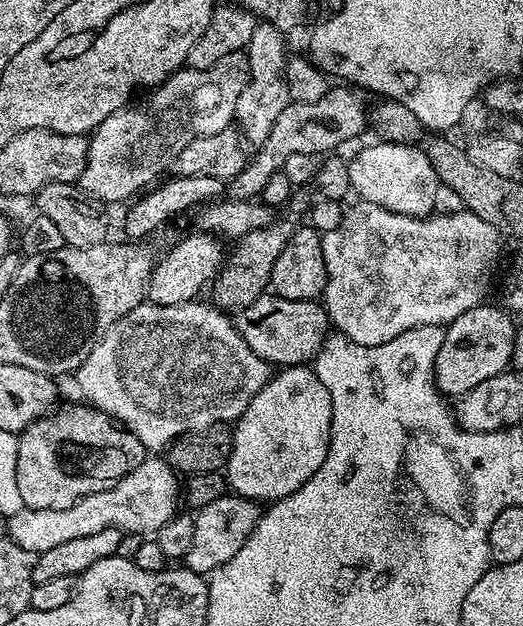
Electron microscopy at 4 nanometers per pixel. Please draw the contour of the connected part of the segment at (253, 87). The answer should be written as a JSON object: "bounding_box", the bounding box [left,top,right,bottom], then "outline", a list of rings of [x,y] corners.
{"bounding_box":[234,23,291,147],"outline":[[[259,23],[252,31],[252,39],[245,47],[246,54],[246,86],[240,91],[240,99],[236,99],[236,111],[234,121],[243,138],[257,147],[268,139],[268,131],[272,131],[272,123],[284,107],[291,103],[288,95],[288,83],[286,82],[286,41],[281,29],[265,23]]]}

